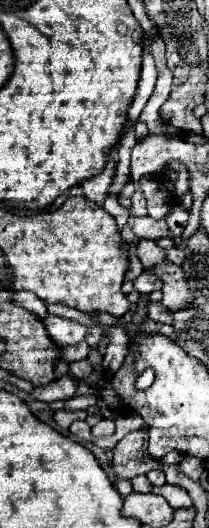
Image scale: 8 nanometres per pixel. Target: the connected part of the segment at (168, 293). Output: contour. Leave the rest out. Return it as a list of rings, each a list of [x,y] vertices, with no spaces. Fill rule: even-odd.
[[[165,262],[159,268],[159,276],[163,278],[163,306],[177,310],[177,308],[189,308],[193,302],[193,292],[187,286],[187,276],[181,266]]]

